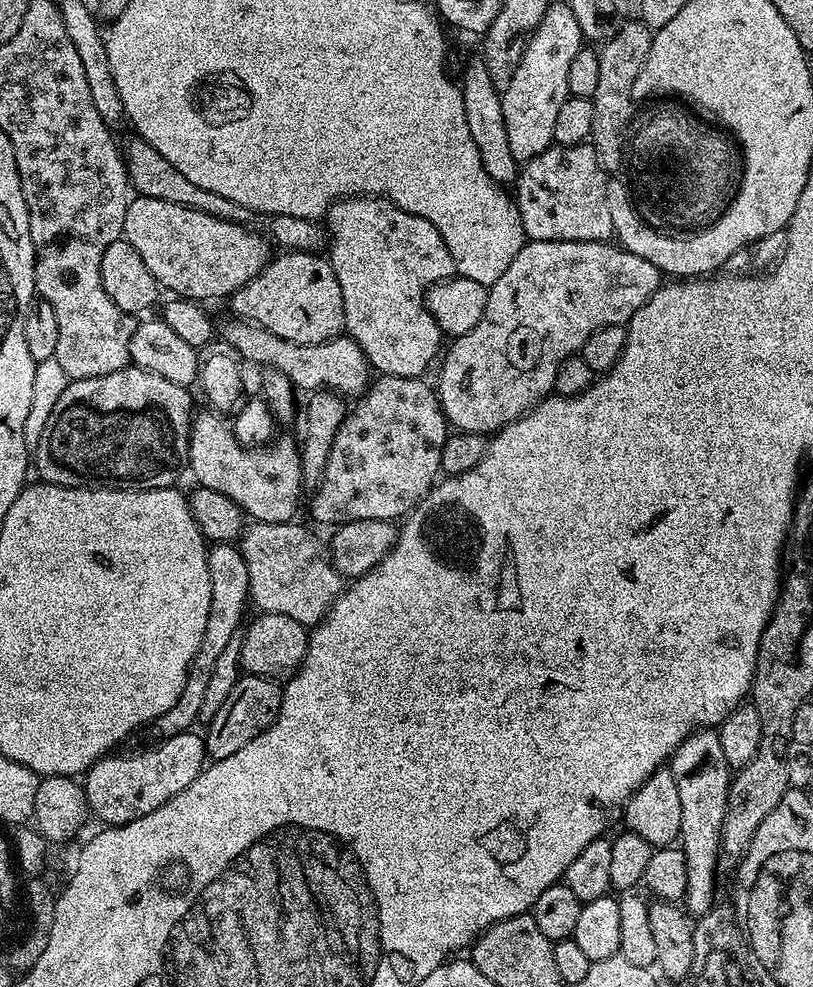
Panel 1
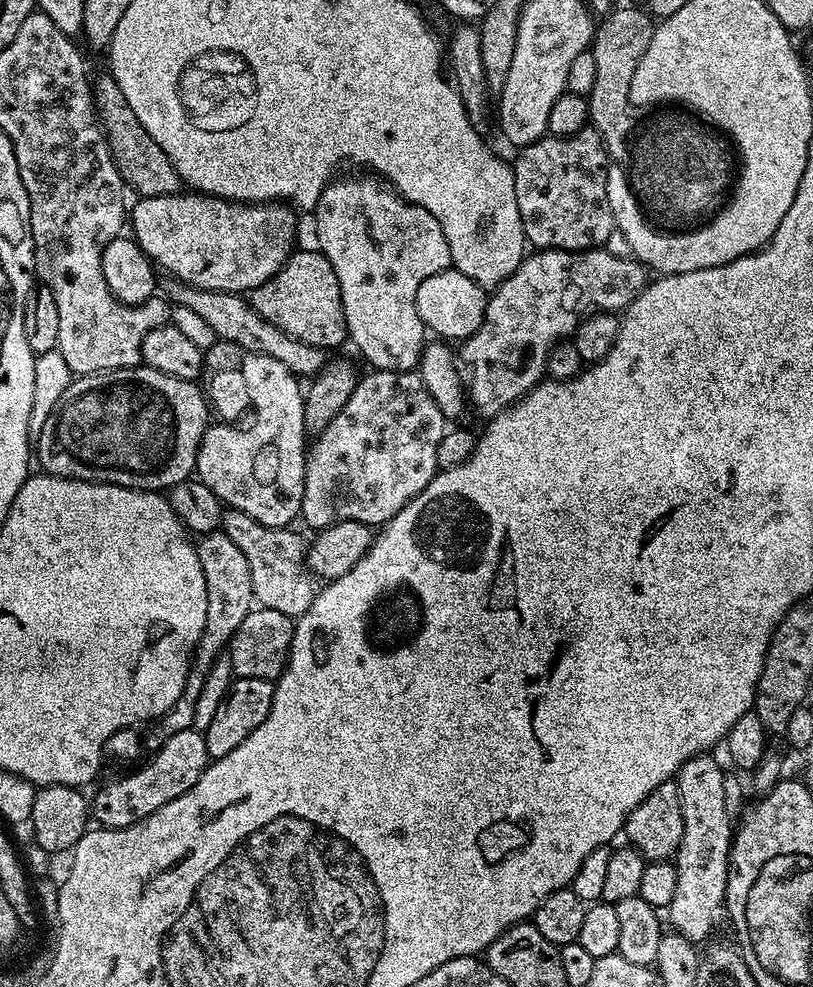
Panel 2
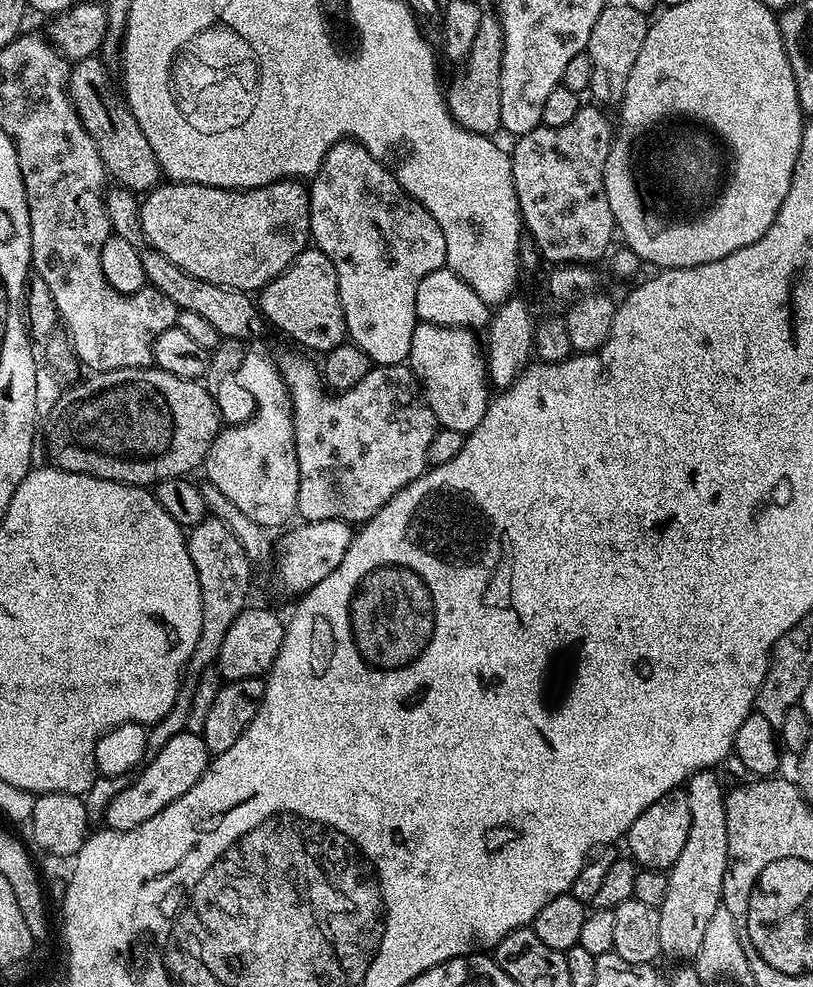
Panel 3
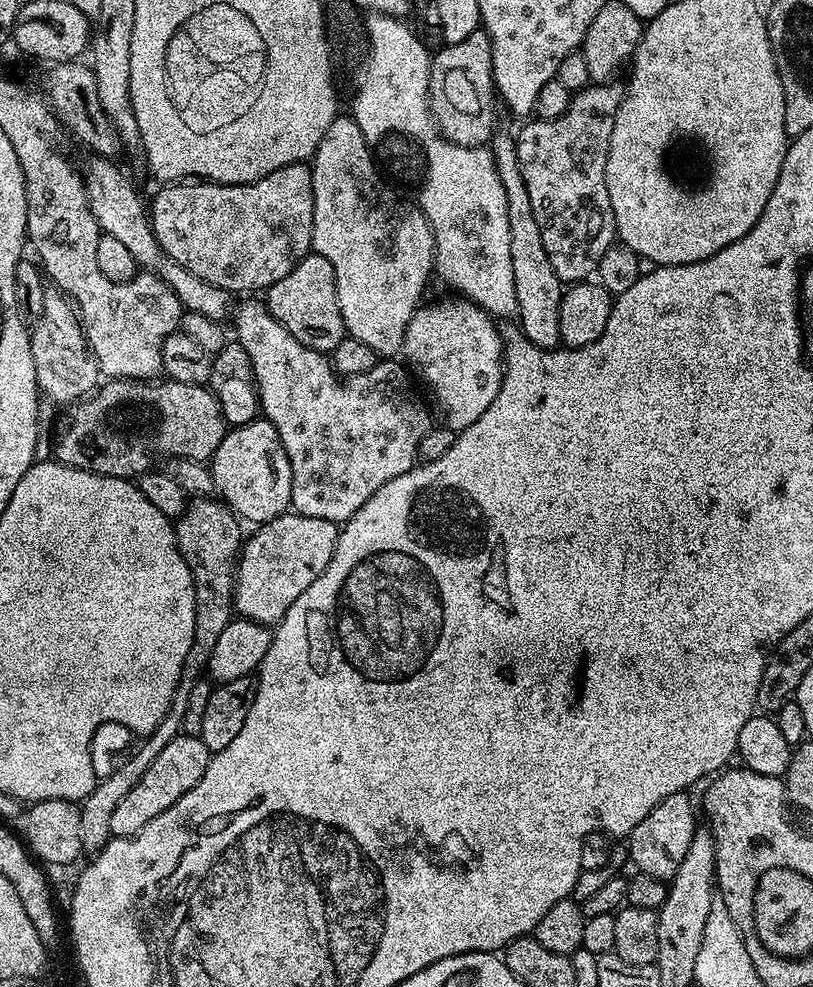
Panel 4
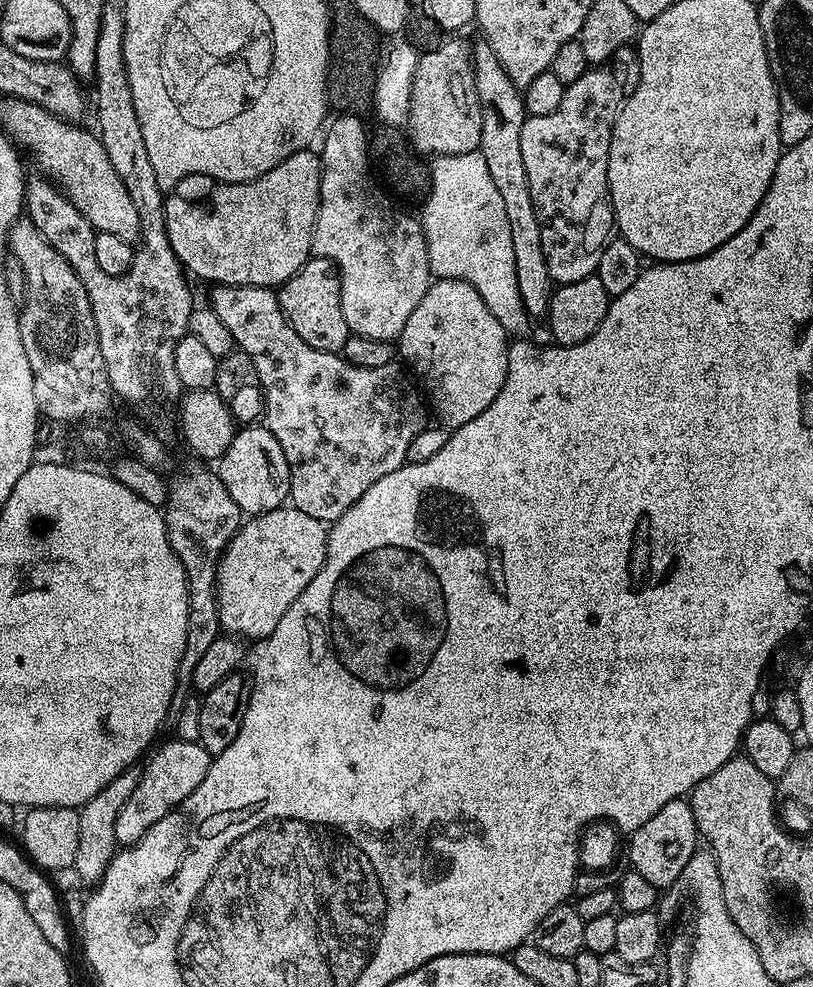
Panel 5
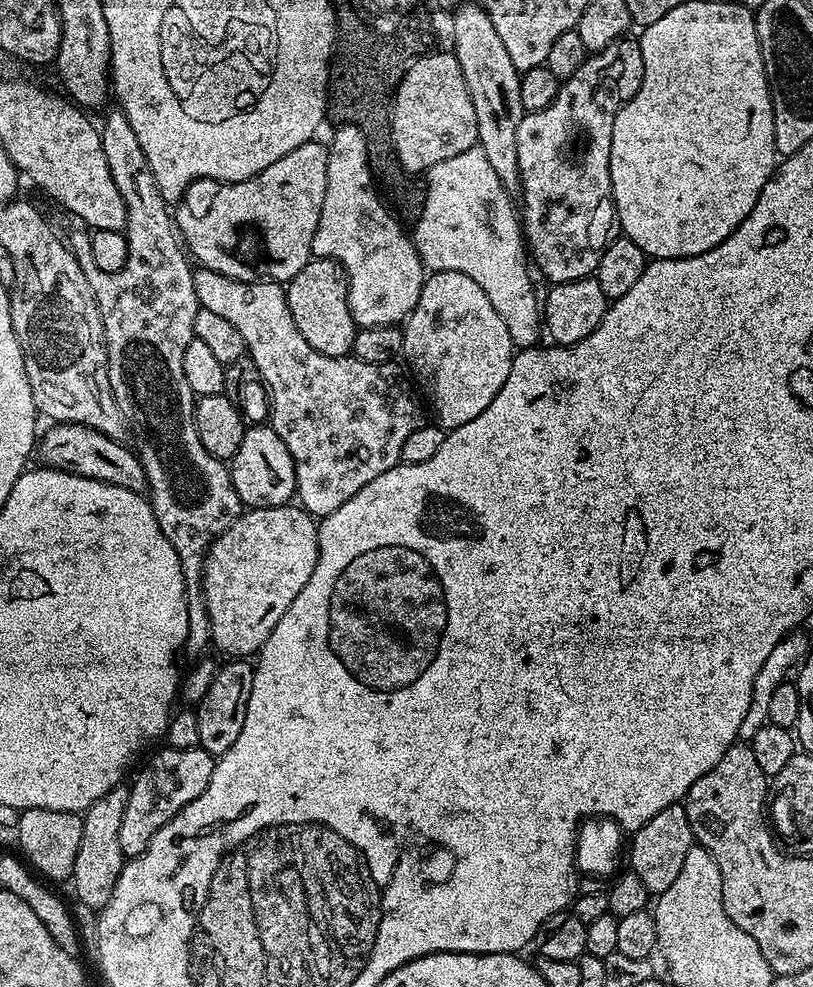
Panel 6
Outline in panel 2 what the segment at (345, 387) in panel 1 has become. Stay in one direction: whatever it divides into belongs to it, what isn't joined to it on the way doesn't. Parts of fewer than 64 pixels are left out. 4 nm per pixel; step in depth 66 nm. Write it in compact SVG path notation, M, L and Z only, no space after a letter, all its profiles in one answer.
M168 278L165 284L163 281L162 292L173 305L181 304L190 310L195 310L214 329L217 341L224 343L225 340L226 343L233 344L236 348L244 348L245 353L270 354L270 358L278 358L278 362L286 365L298 378L317 376L324 369L326 363L325 349L310 346L290 334L278 330L278 326L266 322L266 318L259 316L243 295L234 292L193 288L192 285L184 284L175 278Z

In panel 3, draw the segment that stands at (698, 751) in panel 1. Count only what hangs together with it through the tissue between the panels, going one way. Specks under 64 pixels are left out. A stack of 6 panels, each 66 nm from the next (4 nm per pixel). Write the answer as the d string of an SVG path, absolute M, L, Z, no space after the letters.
M712 770L696 772L686 781L686 795L690 802L690 835L678 862L667 869L666 898L659 908L658 938L665 957L676 962L688 962L700 955L706 928L714 912L722 906L724 879L728 873L728 839L726 838L726 788L720 785Z

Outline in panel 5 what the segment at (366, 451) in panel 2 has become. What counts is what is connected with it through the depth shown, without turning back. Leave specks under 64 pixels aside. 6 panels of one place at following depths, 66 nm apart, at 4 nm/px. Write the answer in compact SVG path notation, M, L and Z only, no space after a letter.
M216 286L211 291L210 306L214 314L218 314L230 329L236 348L244 351L256 367L255 379L264 394L263 423L270 434L278 438L278 446L282 446L282 454L286 454L290 466L288 494L291 507L302 510L302 514L310 514L310 518L335 522L362 498L362 494L366 494L366 490L370 490L370 486L374 486L374 482L378 482L378 478L394 474L394 470L407 461L410 442L426 427L426 404L417 385L399 363L359 368L349 364L343 355L314 350L314 346L298 338L298 330L294 330L282 314L279 295L273 289Z

